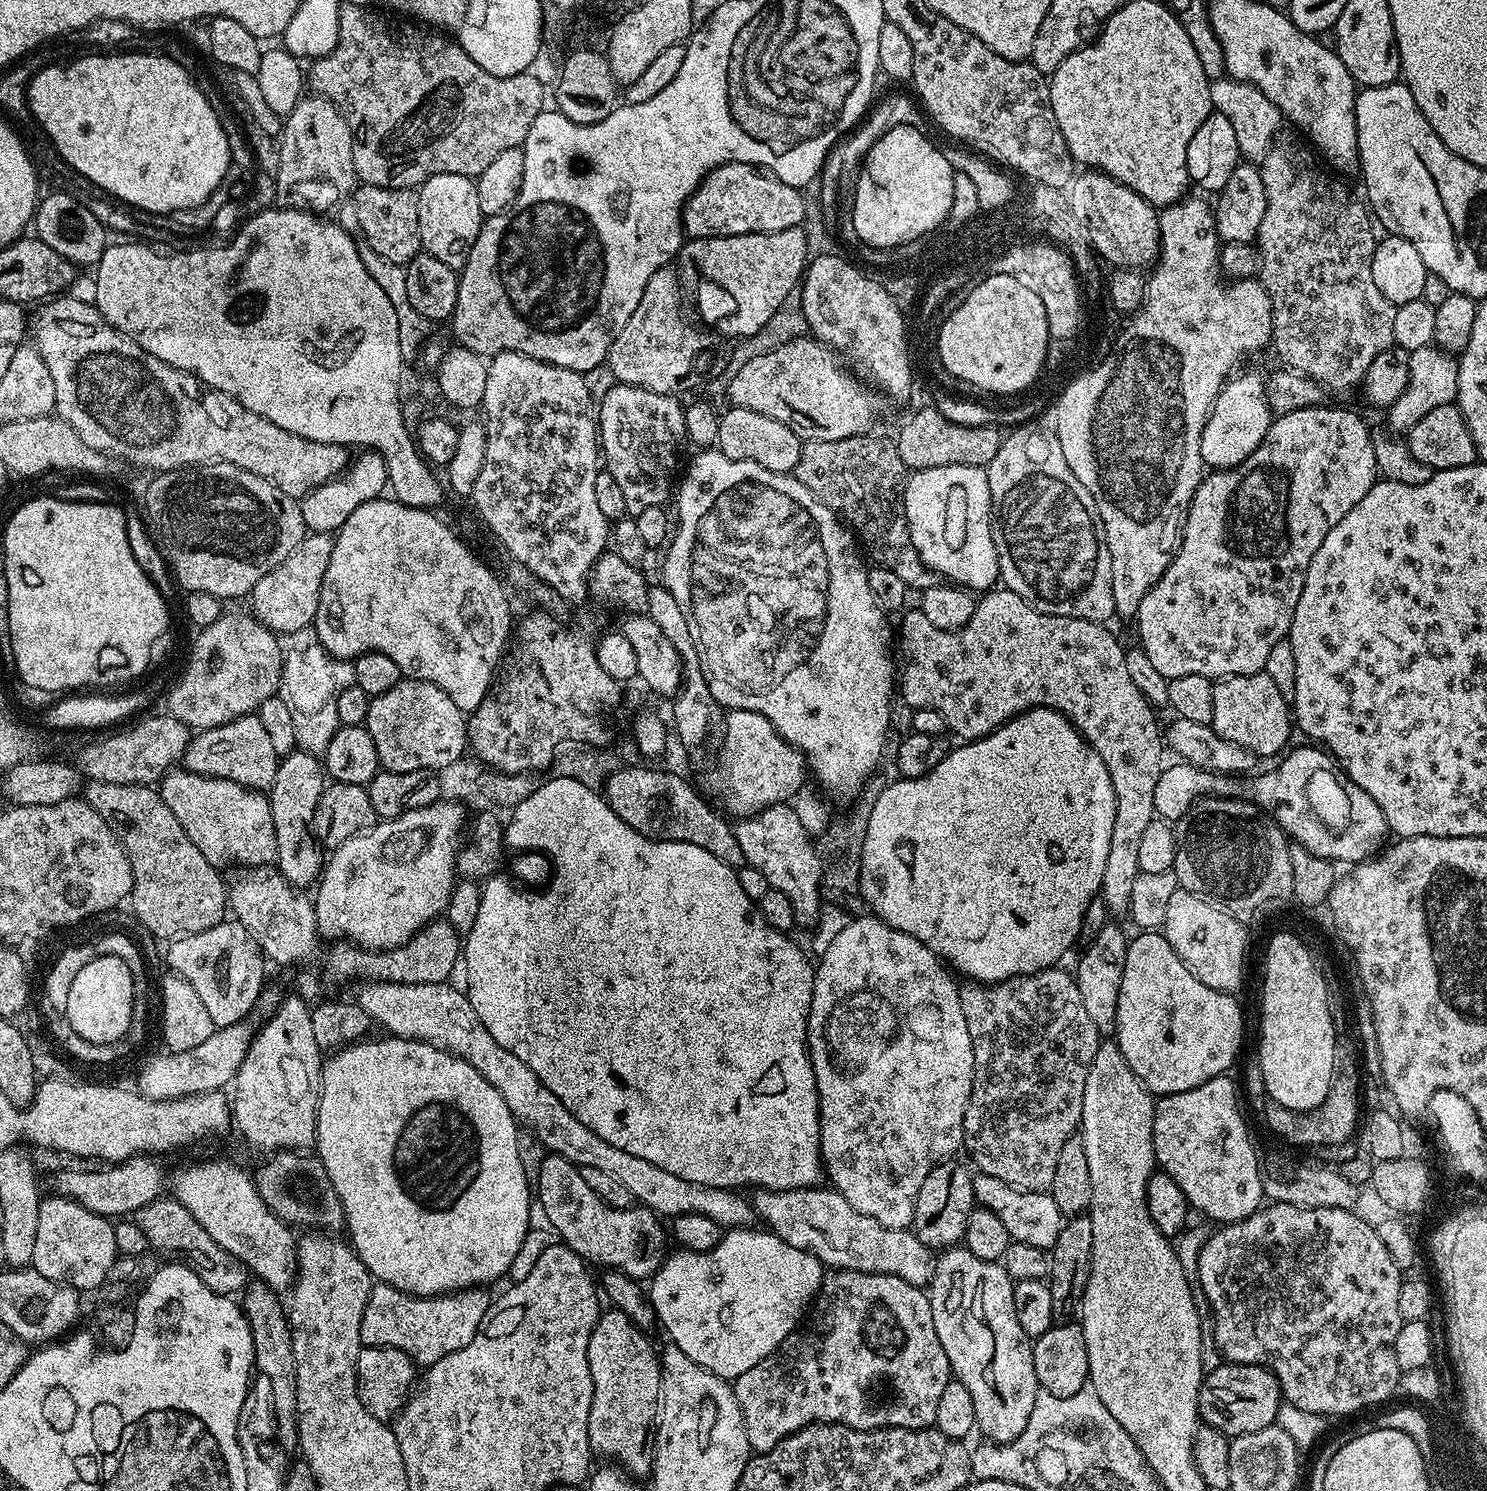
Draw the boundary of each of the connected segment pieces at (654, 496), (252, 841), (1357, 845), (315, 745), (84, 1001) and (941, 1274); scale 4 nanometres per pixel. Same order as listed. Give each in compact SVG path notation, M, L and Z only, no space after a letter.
M639 384L611 385L612 389L598 404L598 444L602 449L602 460L606 470L614 474L622 494L626 494L626 506L629 513L641 512L646 506L664 506L669 503L674 492L672 475L676 472L676 459L680 456L680 443L685 443L684 413L685 405L676 401L675 395L667 392L656 392Z
M183 766L173 767L159 781L158 791L162 802L170 806L174 818L182 825L182 830L202 850L206 862L210 862L217 870L224 870L227 864L244 864L248 868L263 868L275 865L276 839L274 838L274 818L272 806L263 791L247 788L233 780L223 780L217 776L199 776L196 772L190 772Z
M1293 747L1277 768L1269 772L1257 771L1247 778L1240 774L1203 772L1193 764L1172 762L1176 764L1169 768L1167 765L1158 778L1156 807L1159 815L1175 822L1203 797L1239 798L1257 804L1275 820L1285 836L1323 860L1341 860L1344 866L1351 866L1373 859L1390 836L1386 818L1382 810L1378 810L1378 802L1374 802L1362 786L1355 784L1323 747L1308 747L1312 748Z
M312 626L281 635L279 641L284 665L278 694L282 702L290 706L299 751L323 757L330 746L330 738L342 727L338 718L338 694L356 683L354 663L328 653L318 642L318 634Z
M117 956L94 958L94 962L86 962L86 966L71 983L63 1016L69 1020L75 1033L89 1042L98 1044L118 1042L126 1036L127 1028L130 1026L135 985L136 980L132 976L130 966L126 966L122 958Z
M953 1246L943 1249L935 1257L928 1292L928 1301L934 1314L934 1330L938 1330L938 1342L942 1342L942 1350L946 1350L951 1375L960 1380L966 1390L970 1390L970 1398L974 1398L976 1428L984 1435L981 1437L993 1444L1009 1444L1022 1434L1022 1430L1026 1430L1037 1411L1036 1392L1041 1391L1034 1374L1033 1337L1022 1330L1014 1314L1013 1283L1003 1263L983 1261L965 1246Z

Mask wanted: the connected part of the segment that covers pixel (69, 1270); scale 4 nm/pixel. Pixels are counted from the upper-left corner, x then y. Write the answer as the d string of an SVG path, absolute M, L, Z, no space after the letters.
M55 1194L45 1195L40 1201L38 1210L38 1230L35 1235L34 1254L31 1260L31 1267L35 1268L38 1274L50 1278L59 1284L68 1284L70 1287L87 1294L88 1291L99 1289L103 1284L110 1266L116 1261L118 1253L114 1246L114 1224L109 1217L99 1216L86 1206L78 1202L68 1200L64 1196Z

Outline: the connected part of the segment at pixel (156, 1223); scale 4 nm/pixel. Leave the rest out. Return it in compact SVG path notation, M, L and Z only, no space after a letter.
M161 1198L136 1209L134 1219L142 1234L146 1234L148 1247L153 1253L194 1270L194 1274L198 1274L198 1278L218 1294L232 1296L243 1293L250 1280L250 1273L243 1262L234 1258L230 1250L222 1250L222 1246L218 1246L202 1226L198 1226L198 1218L194 1218L194 1214L190 1214L190 1210L175 1198Z

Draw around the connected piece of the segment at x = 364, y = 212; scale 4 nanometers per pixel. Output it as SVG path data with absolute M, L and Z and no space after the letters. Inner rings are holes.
M360 184L354 193L354 201L356 200L356 224L360 227L363 243L370 246L370 250L382 254L382 258L386 258L386 262L394 262L401 266L406 266L412 259L421 252L420 235L418 234L418 195L411 188L383 188L382 186L374 186L373 184Z

